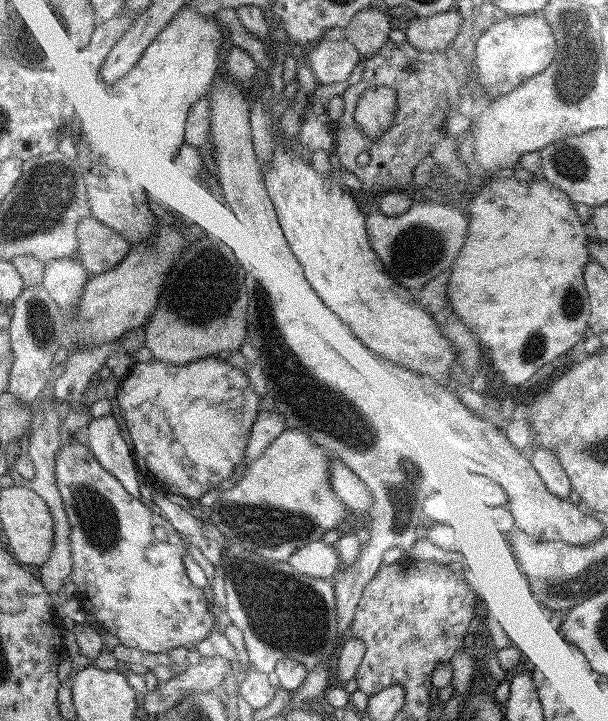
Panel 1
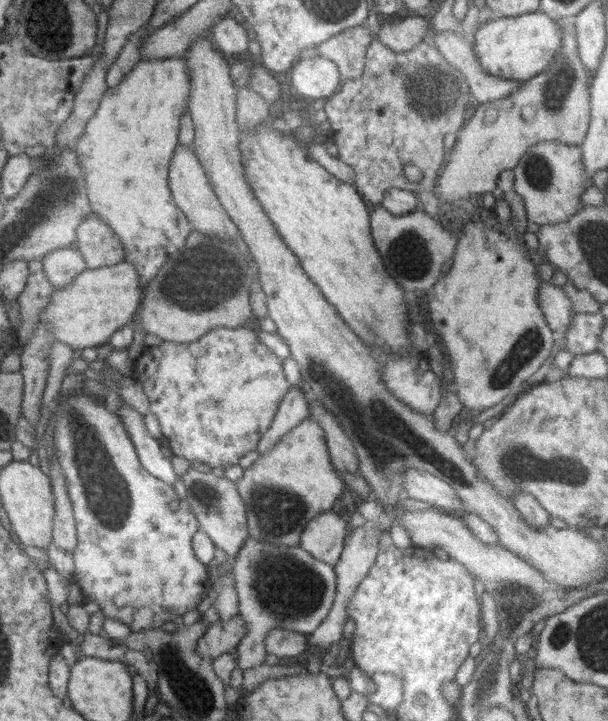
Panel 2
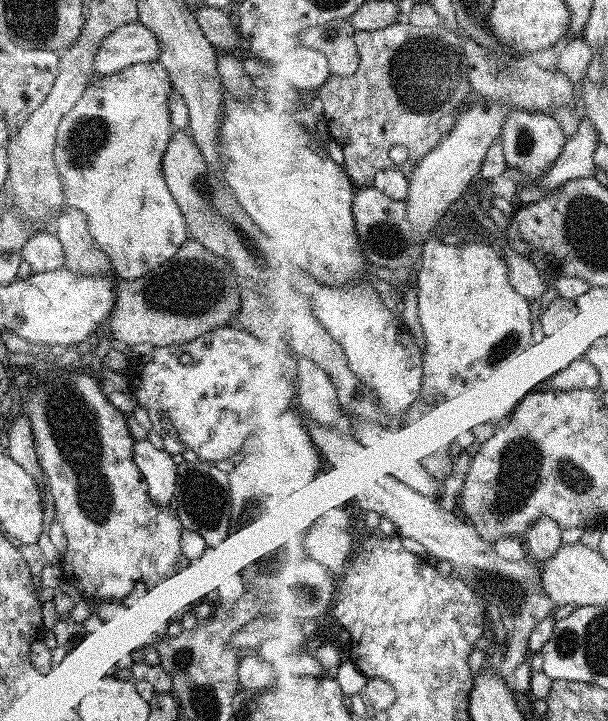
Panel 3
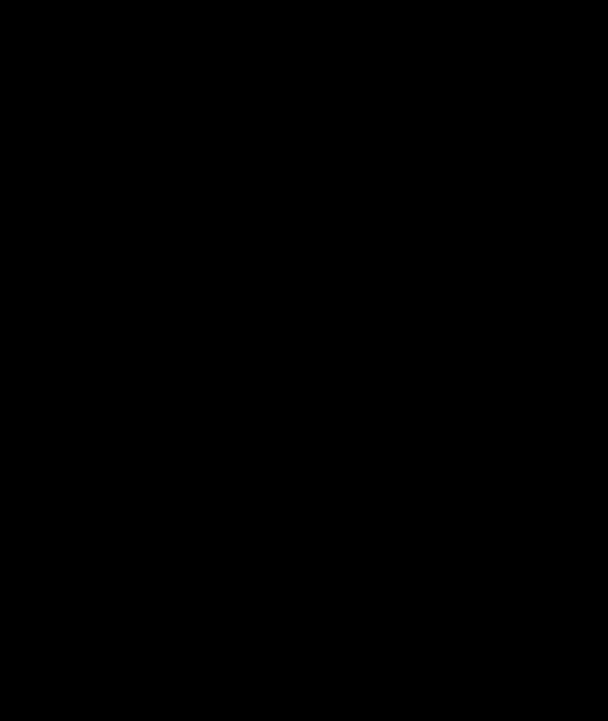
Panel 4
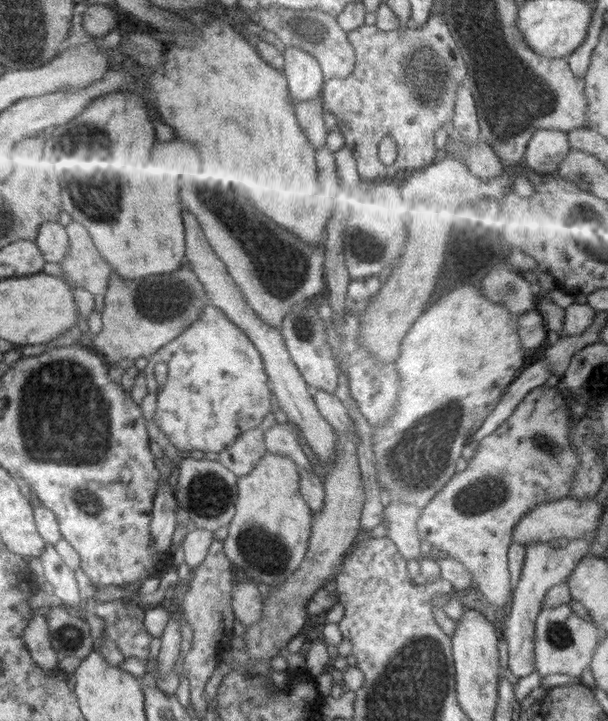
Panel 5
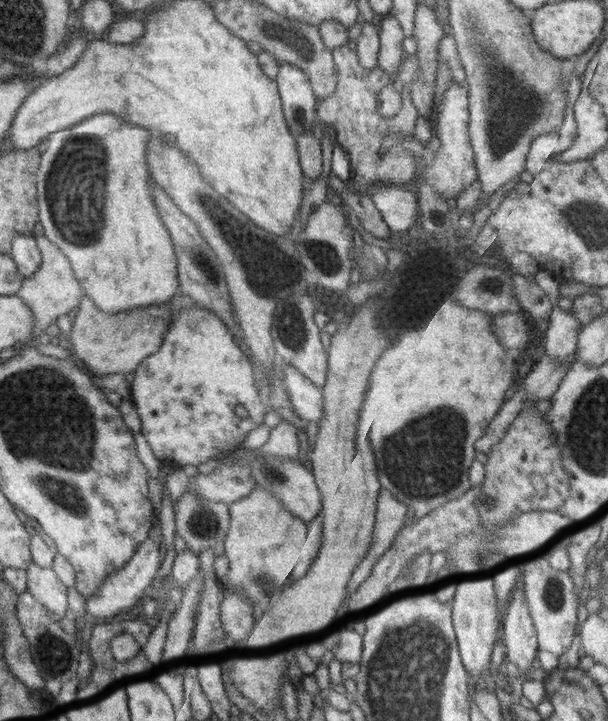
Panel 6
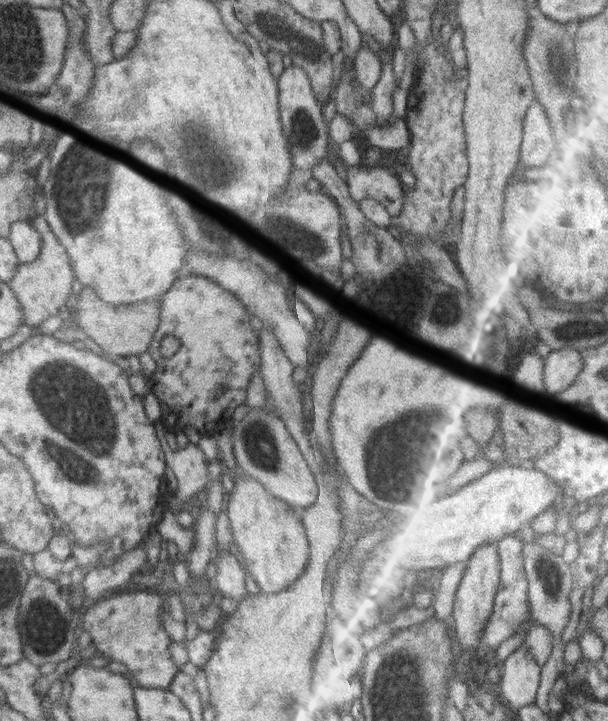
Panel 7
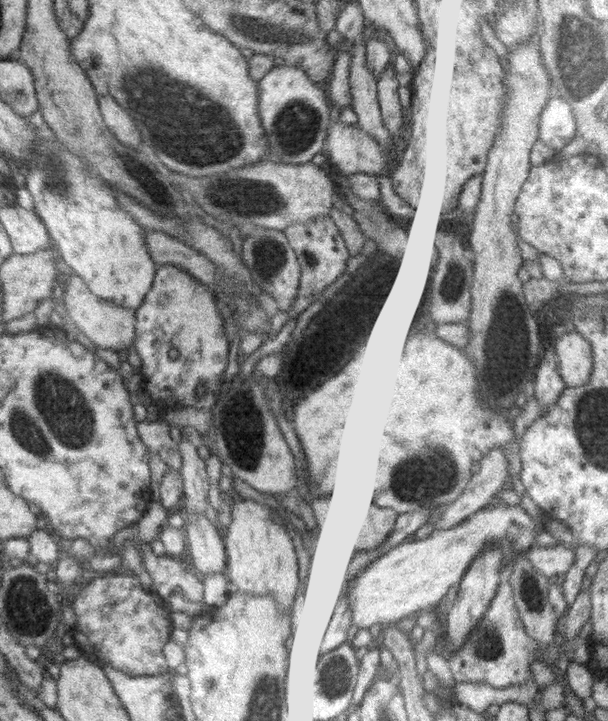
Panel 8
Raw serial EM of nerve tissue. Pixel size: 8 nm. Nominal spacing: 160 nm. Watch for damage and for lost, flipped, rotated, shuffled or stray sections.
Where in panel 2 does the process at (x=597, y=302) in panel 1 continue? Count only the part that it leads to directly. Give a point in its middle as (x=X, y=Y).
(x=558, y=310)

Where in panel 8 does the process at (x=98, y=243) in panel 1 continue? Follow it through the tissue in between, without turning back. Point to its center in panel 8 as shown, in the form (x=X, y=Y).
(x=25, y=280)

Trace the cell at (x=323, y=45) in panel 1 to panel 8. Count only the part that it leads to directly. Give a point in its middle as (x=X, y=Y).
(x=297, y=115)

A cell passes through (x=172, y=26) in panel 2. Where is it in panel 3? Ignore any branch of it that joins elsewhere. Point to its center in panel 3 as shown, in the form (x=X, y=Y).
(x=136, y=43)

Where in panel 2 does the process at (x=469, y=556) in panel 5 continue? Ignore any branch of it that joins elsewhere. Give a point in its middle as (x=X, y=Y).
(x=568, y=442)

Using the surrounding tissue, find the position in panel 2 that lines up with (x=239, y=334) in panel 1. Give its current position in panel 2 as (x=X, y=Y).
(x=256, y=312)

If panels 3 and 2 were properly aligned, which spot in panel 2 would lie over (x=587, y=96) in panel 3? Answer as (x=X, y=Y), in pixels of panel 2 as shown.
(x=595, y=113)

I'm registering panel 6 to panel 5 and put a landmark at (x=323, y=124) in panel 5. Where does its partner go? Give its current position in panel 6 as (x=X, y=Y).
(x=317, y=143)

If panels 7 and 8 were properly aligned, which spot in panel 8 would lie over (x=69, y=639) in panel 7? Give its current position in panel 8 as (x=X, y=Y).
(x=56, y=628)

